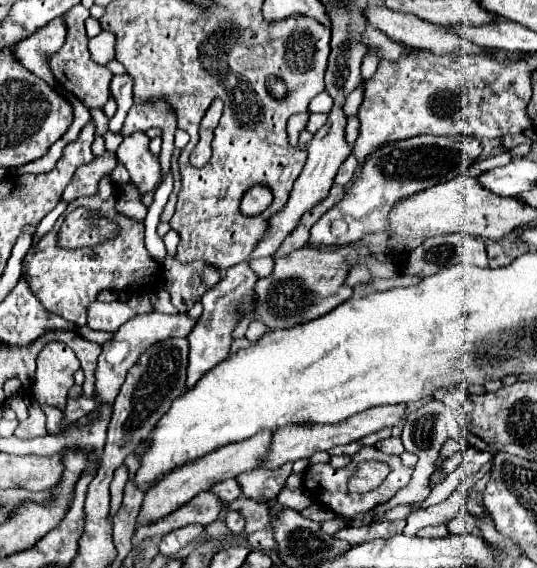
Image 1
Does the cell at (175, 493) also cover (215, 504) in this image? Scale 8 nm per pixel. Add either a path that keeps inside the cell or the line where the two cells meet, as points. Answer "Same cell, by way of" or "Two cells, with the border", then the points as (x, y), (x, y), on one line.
Two cells, with the border (136, 527), (155, 524), (158, 520), (162, 520), (168, 514), (178, 510), (178, 508), (185, 506), (198, 494), (210, 491)

